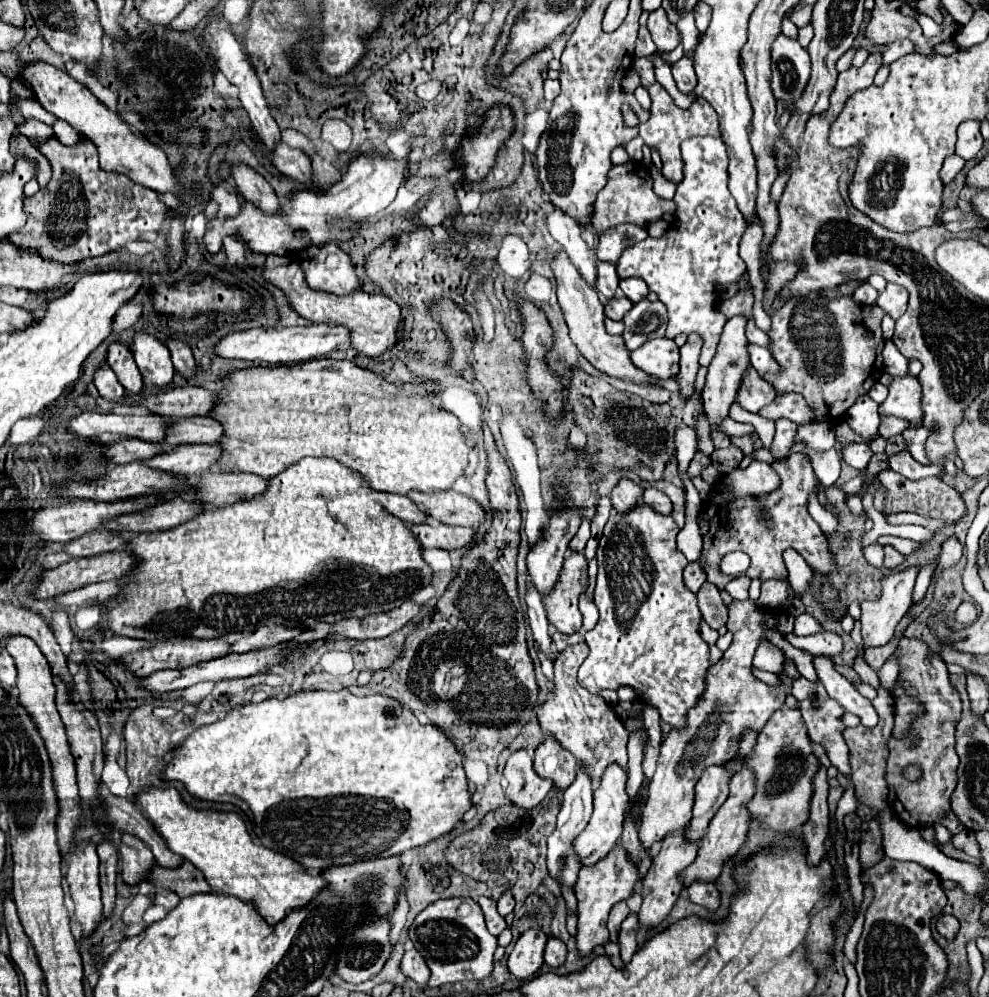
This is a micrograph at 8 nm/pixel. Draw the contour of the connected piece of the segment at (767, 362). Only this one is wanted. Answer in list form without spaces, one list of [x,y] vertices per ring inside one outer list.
[[[748,344],[748,354],[750,354],[750,362],[758,370],[758,374],[766,374],[766,370],[778,370],[778,364],[774,362],[774,358],[770,358],[768,348]]]

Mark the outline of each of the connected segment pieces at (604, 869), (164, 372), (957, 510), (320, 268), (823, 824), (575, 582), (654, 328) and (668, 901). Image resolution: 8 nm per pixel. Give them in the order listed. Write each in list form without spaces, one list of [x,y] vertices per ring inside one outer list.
[[[618,846],[606,858],[602,858],[602,862],[596,862],[594,866],[586,866],[586,868],[580,870],[578,882],[574,886],[574,894],[578,898],[576,946],[578,946],[578,956],[580,958],[590,956],[596,946],[602,946],[604,942],[610,940],[608,938],[608,928],[606,928],[608,912],[616,902],[626,900],[632,894],[638,880],[640,880],[638,868],[626,858],[626,854],[622,854],[622,850],[618,850]]]
[[[136,332],[130,344],[134,360],[142,372],[142,378],[148,384],[168,386],[174,376],[174,364],[168,348],[146,332]]]
[[[886,470],[878,476],[880,484],[886,488],[886,496],[884,496],[884,514],[898,514],[898,512],[914,512],[920,516],[930,516],[930,518],[938,518],[938,520],[946,520],[946,522],[956,522],[966,514],[966,504],[960,498],[960,494],[944,484],[940,478],[924,478],[924,480],[908,480],[900,474],[896,474],[894,470]]]
[[[318,246],[302,254],[296,254],[298,264],[306,270],[306,282],[314,290],[326,290],[332,294],[350,294],[358,290],[358,278],[350,256],[338,246]]]
[[[822,766],[814,778],[814,796],[812,796],[812,808],[810,808],[810,818],[806,826],[802,828],[802,840],[806,846],[806,862],[808,866],[818,866],[826,854],[828,854],[828,778],[826,778],[826,768]]]
[[[566,554],[558,582],[554,590],[550,590],[542,602],[546,608],[548,622],[562,634],[574,634],[582,626],[582,614],[578,610],[578,596],[586,592],[586,558],[584,554]]]
[[[646,298],[636,302],[622,318],[622,338],[626,348],[636,350],[652,338],[662,338],[666,332],[666,322],[666,306],[662,306],[662,302],[650,302]]]
[[[684,832],[674,834],[674,838],[666,838],[666,842],[662,842],[660,852],[656,854],[656,858],[652,858],[652,866],[650,866],[648,874],[642,878],[642,908],[638,912],[640,926],[656,928],[670,914],[670,910],[672,910],[674,902],[678,900],[680,890],[682,890],[682,882],[678,882],[678,874],[686,866],[690,866],[696,850],[698,850],[698,844],[686,842]]]

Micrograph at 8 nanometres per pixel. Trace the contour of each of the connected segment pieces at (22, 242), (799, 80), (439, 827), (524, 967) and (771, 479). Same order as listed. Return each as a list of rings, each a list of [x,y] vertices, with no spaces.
[[[52,136],[40,144],[38,150],[48,158],[52,178],[48,186],[40,188],[32,198],[24,196],[28,220],[24,228],[8,236],[18,250],[34,250],[42,258],[74,264],[84,258],[100,256],[100,252],[122,248],[126,242],[140,240],[144,232],[156,232],[164,222],[168,208],[158,200],[158,194],[142,184],[130,182],[130,178],[122,174],[104,172],[90,140],[84,138],[76,146],[64,146]]]
[[[778,34],[770,48],[772,56],[772,90],[778,100],[792,104],[802,96],[810,78],[810,56],[798,40]]]
[[[348,688],[336,690],[336,692],[324,692],[324,690],[312,690],[312,692],[298,692],[290,694],[284,700],[270,698],[260,704],[246,704],[242,708],[230,710],[224,718],[210,726],[202,726],[200,730],[192,732],[184,742],[180,742],[174,750],[172,760],[168,762],[166,770],[162,772],[164,782],[182,782],[184,788],[198,800],[206,802],[228,802],[238,806],[244,814],[252,818],[260,830],[260,836],[264,836],[264,846],[280,852],[288,858],[294,858],[298,864],[322,872],[328,866],[346,866],[354,862],[364,862],[372,858],[386,858],[386,856],[398,856],[410,848],[418,848],[428,844],[430,840],[436,840],[444,834],[448,834],[456,822],[462,820],[462,814],[472,808],[470,792],[468,792],[468,780],[464,776],[462,768],[462,754],[460,750],[450,742],[450,738],[438,730],[436,726],[420,726],[416,716],[400,706],[396,700],[372,694],[372,696],[354,696]]]
[[[526,930],[514,944],[514,950],[508,956],[508,972],[518,978],[526,980],[532,978],[542,962],[542,950],[546,946],[546,934],[536,932],[536,930]]]
[[[752,458],[750,466],[746,470],[732,470],[728,474],[728,478],[732,480],[732,484],[738,488],[740,492],[740,498],[744,496],[750,496],[750,494],[770,494],[774,488],[778,488],[780,484],[780,478],[776,474],[776,470],[766,464],[766,462],[760,462],[756,458]]]

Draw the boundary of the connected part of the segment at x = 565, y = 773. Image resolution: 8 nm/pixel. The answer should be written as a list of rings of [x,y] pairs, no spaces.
[[[552,738],[542,742],[534,752],[534,770],[538,776],[552,780],[556,790],[566,790],[576,778],[576,758],[558,746]]]

